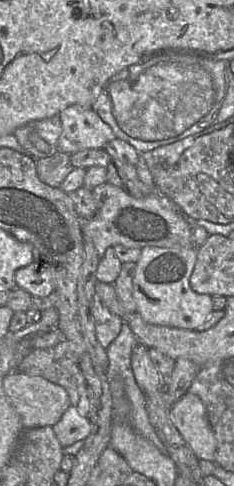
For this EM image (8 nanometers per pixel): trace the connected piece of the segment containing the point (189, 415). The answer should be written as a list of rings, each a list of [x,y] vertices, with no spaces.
[[[184,394],[171,408],[171,421],[199,460],[215,461],[217,441],[200,397]]]

